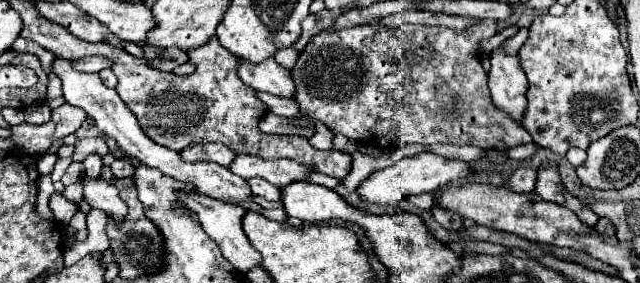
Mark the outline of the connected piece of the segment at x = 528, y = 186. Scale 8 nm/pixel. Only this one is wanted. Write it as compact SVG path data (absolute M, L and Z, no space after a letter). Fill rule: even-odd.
M519 167L507 181L503 187L517 191L517 193L531 193L535 189L535 175L537 171L531 167Z

